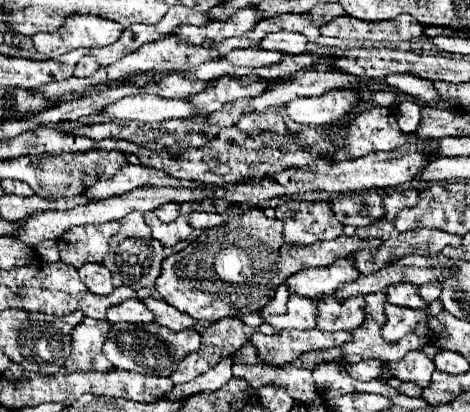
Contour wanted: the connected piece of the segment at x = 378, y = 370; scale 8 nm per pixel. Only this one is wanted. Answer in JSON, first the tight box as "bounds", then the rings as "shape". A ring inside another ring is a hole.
{"bounds":[348,361,384,381],"shape":[[[362,361],[356,365],[348,367],[350,377],[360,379],[360,381],[370,381],[370,379],[382,379],[384,377],[384,363],[382,361]]]}

